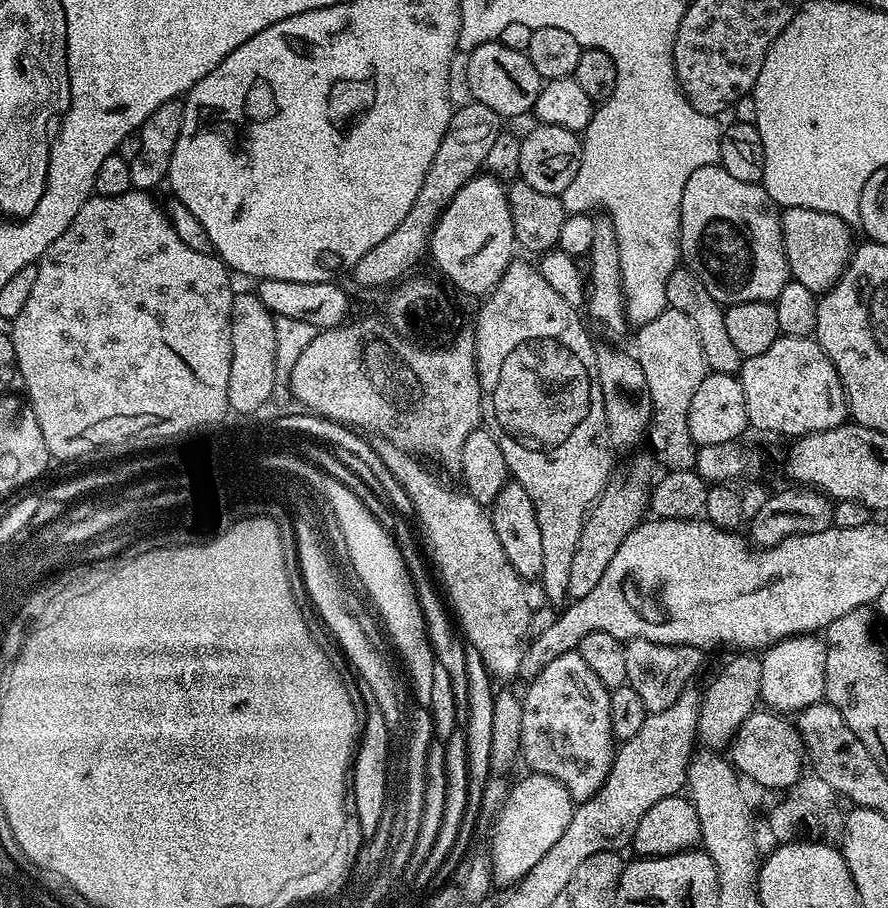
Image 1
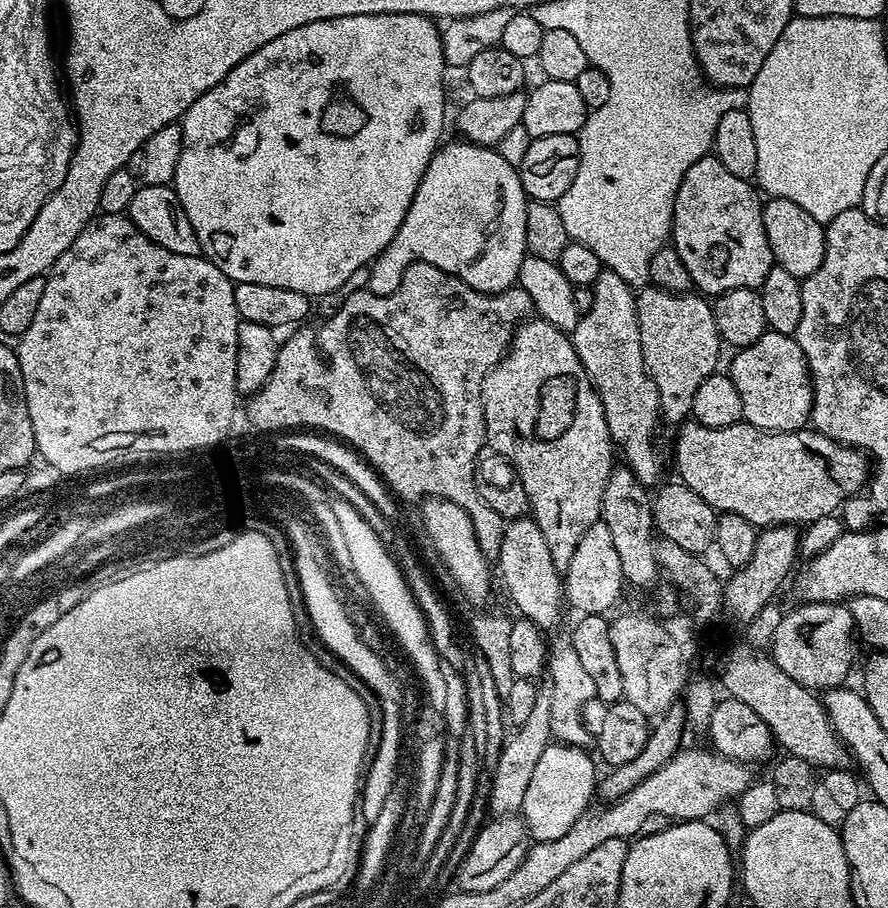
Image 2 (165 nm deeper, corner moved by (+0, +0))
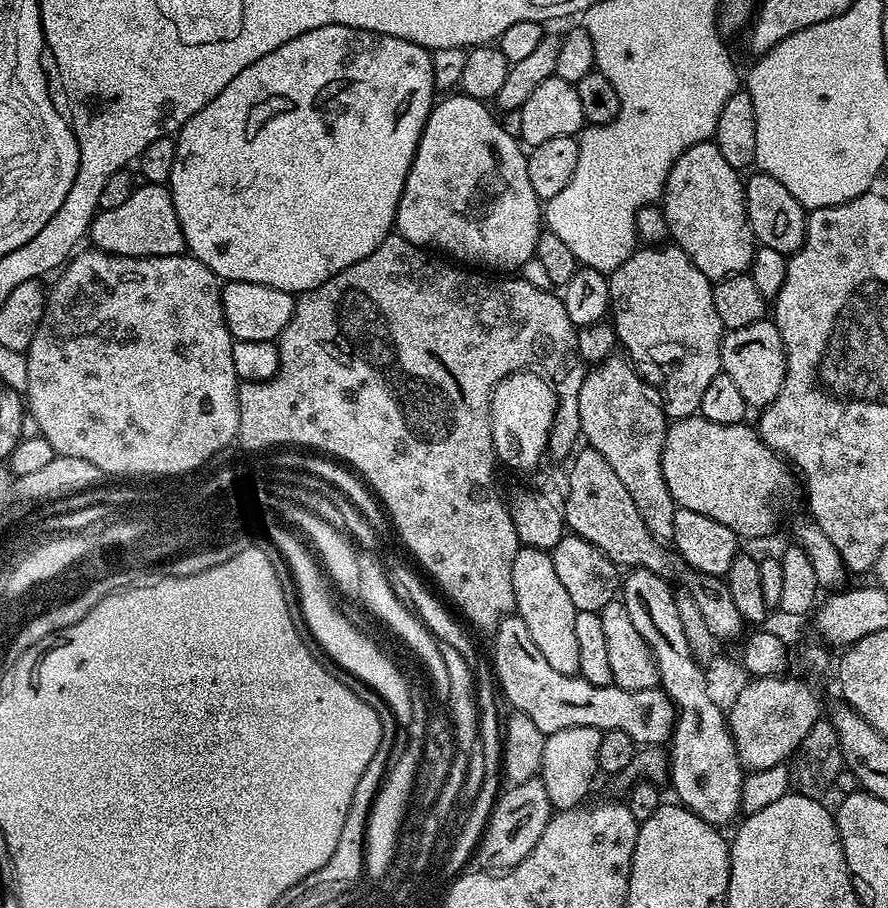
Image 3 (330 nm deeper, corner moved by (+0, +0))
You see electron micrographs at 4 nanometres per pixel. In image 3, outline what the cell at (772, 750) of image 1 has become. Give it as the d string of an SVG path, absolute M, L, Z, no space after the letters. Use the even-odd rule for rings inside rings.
M515 614L504 617L502 623L496 627L494 639L496 639L496 649L493 650L490 660L494 665L499 691L503 699L505 696L512 703L511 707L515 711L526 714L526 718L531 718L534 726L538 726L538 730L547 734L574 726L590 726L606 733L617 728L630 734L630 738L634 738L638 746L664 746L671 741L672 729L676 726L677 711L676 705L664 693L663 688L657 686L650 690L626 690L617 688L613 683L606 686L594 686L582 679L579 674L574 676L558 674L558 670L554 670L550 662L546 662L542 650L534 646L534 638L530 638L530 630L526 630L526 622L522 622L522 618Z

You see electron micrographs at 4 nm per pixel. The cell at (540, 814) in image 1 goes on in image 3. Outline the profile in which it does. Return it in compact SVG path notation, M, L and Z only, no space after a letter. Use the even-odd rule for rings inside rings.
M574 726L545 735L539 778L545 784L553 809L575 808L589 799L592 779L598 776L598 745L603 737L600 729L590 726Z

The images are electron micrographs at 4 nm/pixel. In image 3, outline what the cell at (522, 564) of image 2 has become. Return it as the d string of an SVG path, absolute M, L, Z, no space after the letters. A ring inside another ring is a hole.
M523 546L514 554L514 598L516 599L515 615L526 622L534 646L542 650L546 662L558 670L558 674L574 676L578 673L578 642L574 638L574 618L577 611L570 594L562 587L558 573L554 571L554 562L549 553L537 548Z

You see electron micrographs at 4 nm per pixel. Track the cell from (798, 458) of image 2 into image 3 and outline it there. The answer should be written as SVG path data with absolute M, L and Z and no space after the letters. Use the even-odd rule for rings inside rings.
M699 414L687 416L669 423L662 446L662 474L677 508L694 510L694 514L706 514L706 518L714 518L714 522L730 526L730 530L740 538L768 536L775 530L776 508L772 503L783 492L791 490L794 477L793 469L777 452L770 450L766 442L762 442L759 431L748 427L747 423L722 426Z

